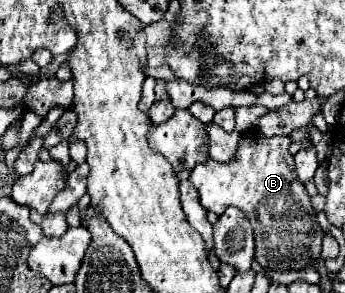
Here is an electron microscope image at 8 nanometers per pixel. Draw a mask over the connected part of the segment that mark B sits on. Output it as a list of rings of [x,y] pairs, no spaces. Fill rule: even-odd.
[[[243,133],[237,157],[231,163],[207,159],[189,173],[191,185],[199,191],[201,205],[221,215],[227,205],[243,209],[255,229],[255,259],[261,267],[275,271],[303,269],[313,257],[321,255],[323,231],[315,219],[311,197],[299,183],[289,153],[291,137],[263,137]],[[283,237],[287,241],[283,241]]]

